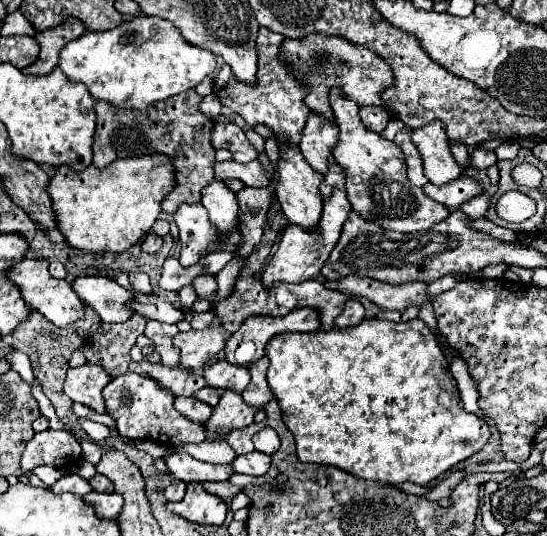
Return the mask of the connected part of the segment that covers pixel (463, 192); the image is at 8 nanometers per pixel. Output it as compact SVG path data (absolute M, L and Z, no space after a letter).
M461 176L461 178L453 180L453 182L449 182L447 186L435 186L435 184L429 182L429 184L423 186L423 192L429 198L433 198L435 202L447 206L449 210L455 210L461 204L465 204L467 200L471 200L473 196L479 196L481 188L479 188L477 180Z

